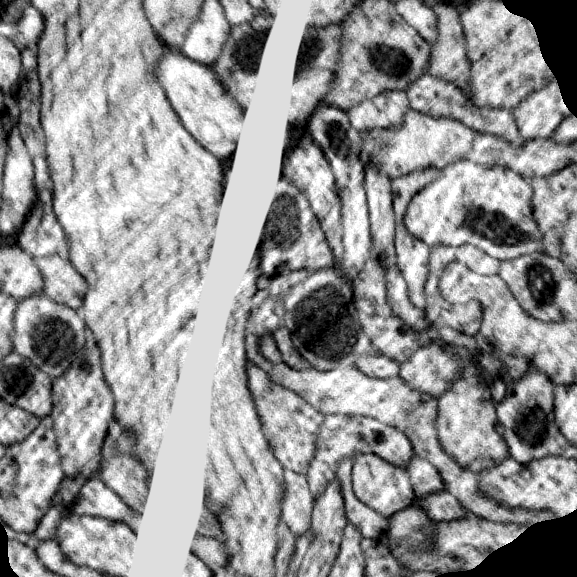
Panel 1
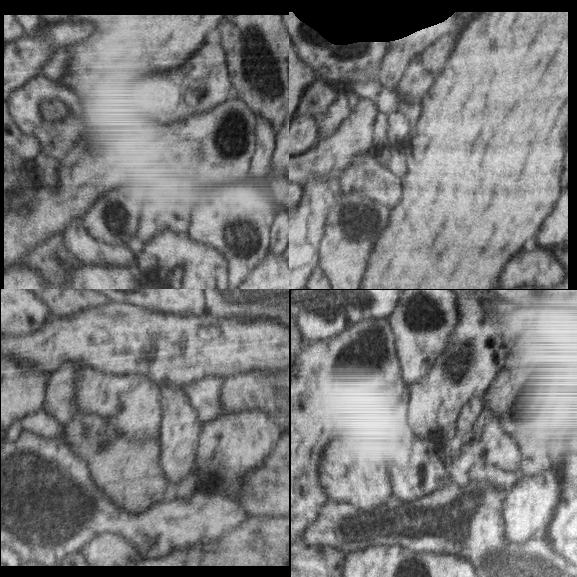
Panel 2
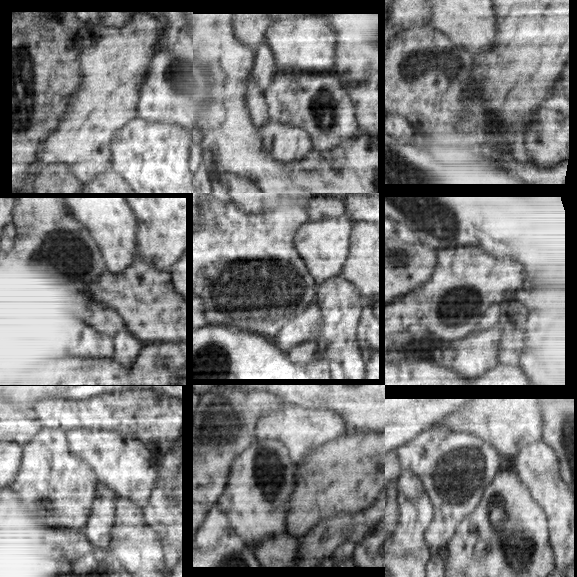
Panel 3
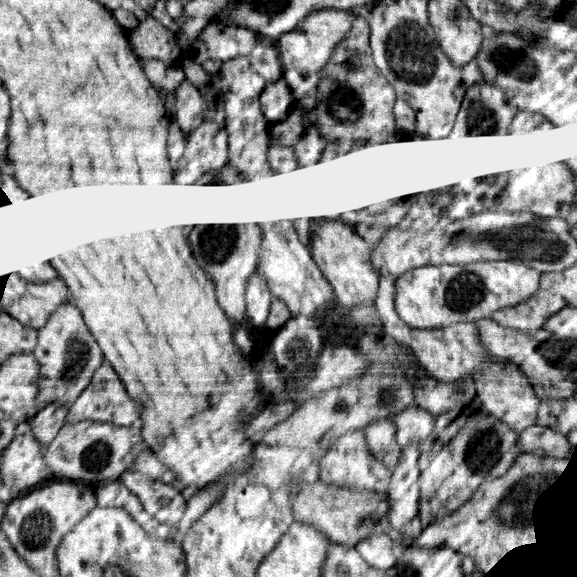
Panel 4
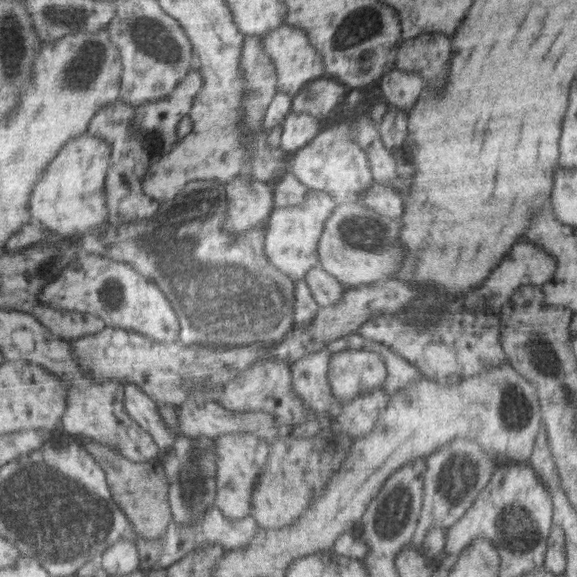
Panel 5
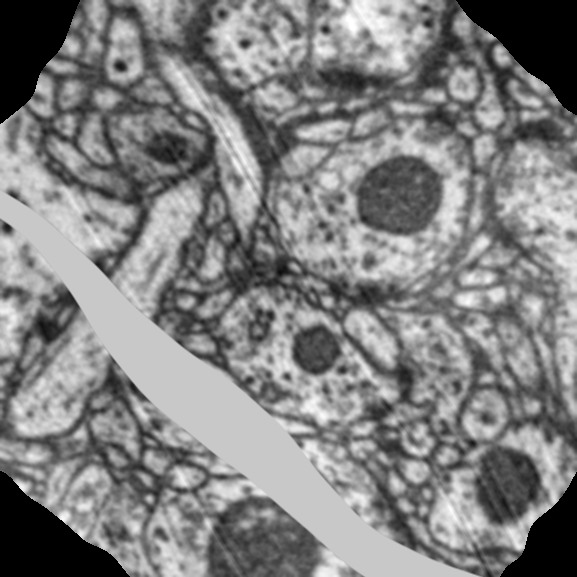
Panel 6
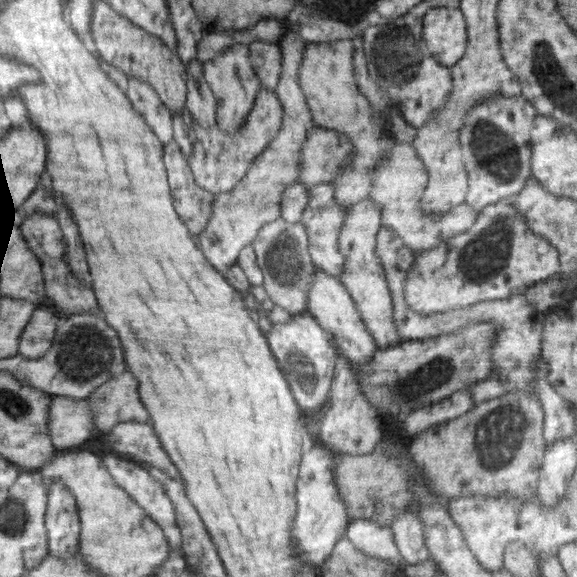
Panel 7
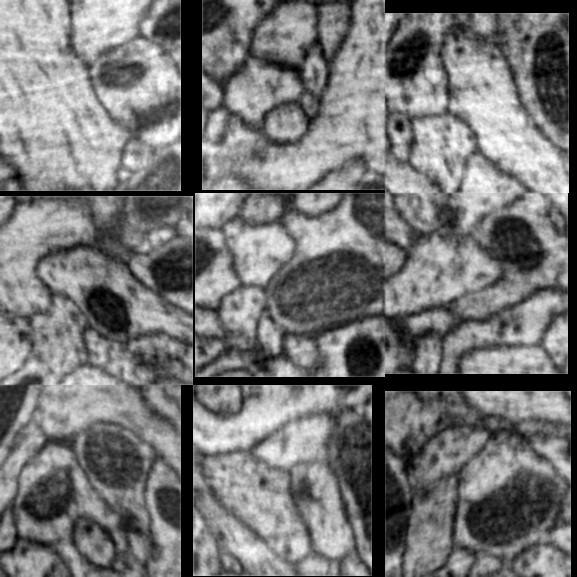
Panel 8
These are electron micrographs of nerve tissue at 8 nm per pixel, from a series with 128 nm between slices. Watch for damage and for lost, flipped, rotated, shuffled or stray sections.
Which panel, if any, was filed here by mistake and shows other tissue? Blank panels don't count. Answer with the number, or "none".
6

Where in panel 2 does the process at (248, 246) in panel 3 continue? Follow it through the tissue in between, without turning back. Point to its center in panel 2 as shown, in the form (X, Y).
(473, 520)

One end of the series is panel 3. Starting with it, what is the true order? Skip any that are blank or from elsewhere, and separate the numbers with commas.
3, 8, 5, 2, 4, 7, 1

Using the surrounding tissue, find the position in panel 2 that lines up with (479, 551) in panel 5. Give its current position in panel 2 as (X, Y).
(207, 264)

